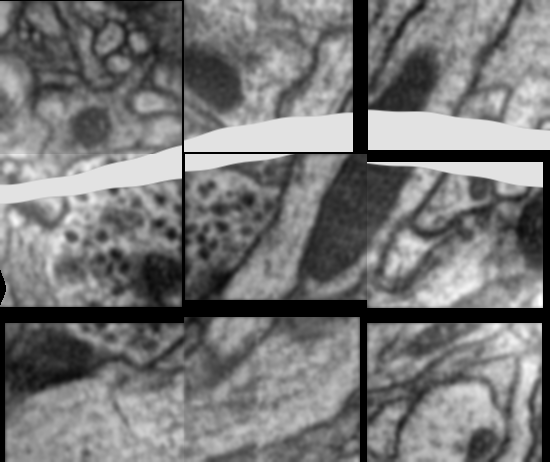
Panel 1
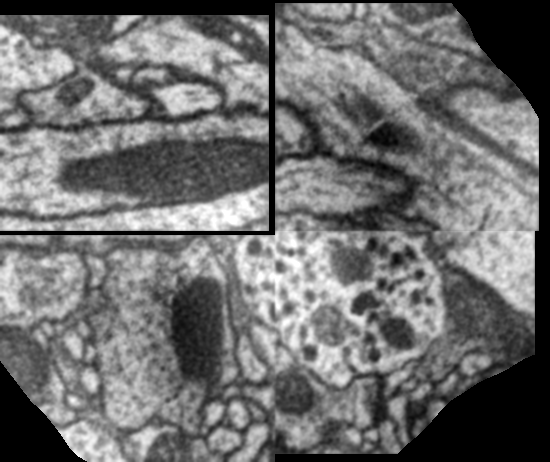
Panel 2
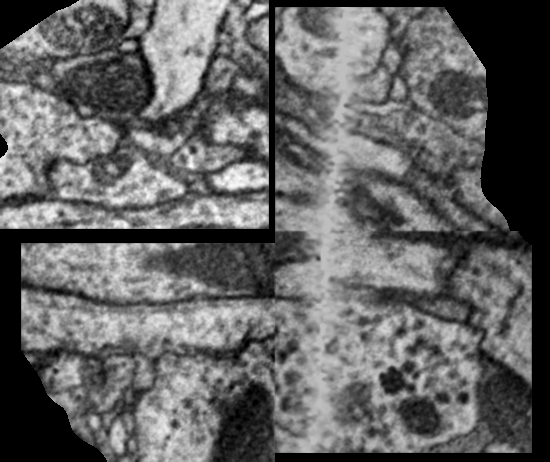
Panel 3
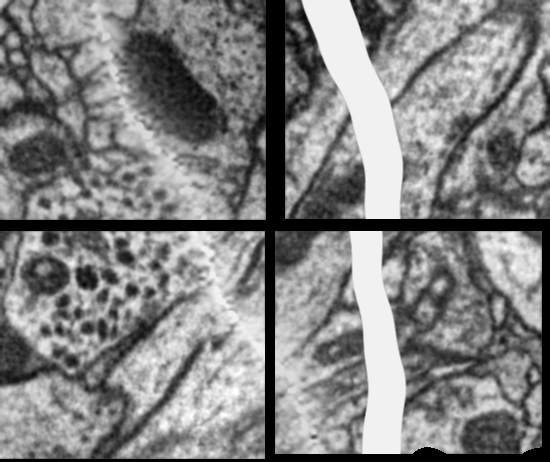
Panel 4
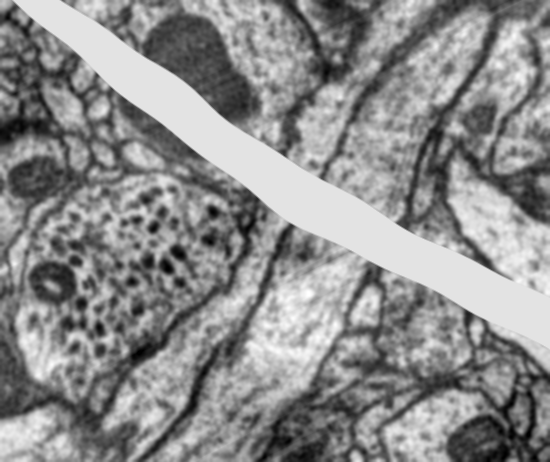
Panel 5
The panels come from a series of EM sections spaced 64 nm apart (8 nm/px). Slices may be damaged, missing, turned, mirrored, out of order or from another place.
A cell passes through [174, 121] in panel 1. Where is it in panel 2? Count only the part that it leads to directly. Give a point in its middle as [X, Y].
[274, 347]

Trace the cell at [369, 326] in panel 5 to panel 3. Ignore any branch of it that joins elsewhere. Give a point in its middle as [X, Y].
[256, 174]

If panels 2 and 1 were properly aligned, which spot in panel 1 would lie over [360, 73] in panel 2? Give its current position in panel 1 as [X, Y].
[310, 409]

